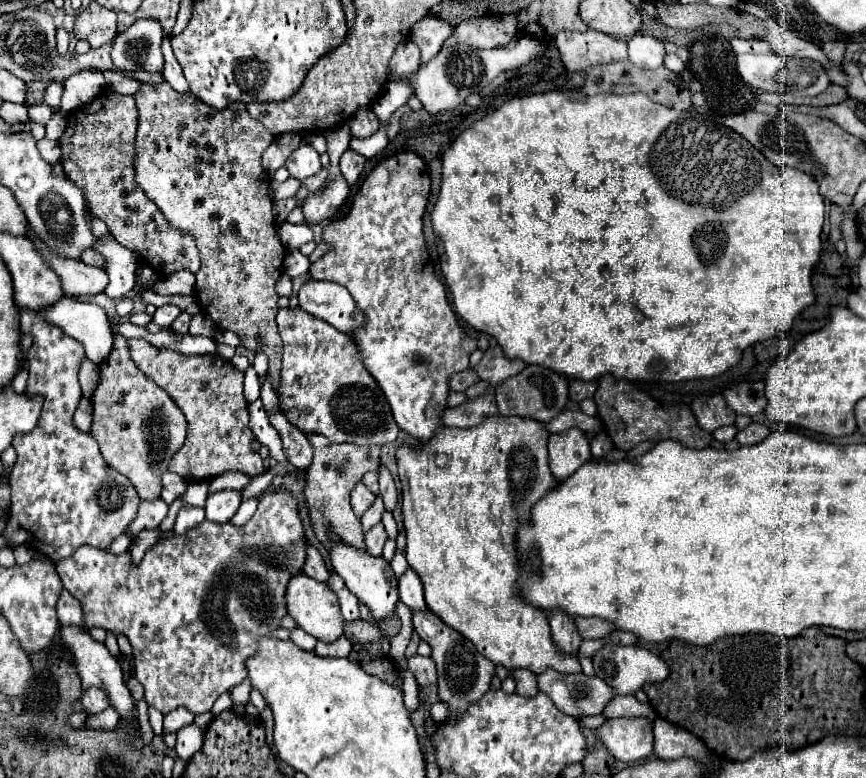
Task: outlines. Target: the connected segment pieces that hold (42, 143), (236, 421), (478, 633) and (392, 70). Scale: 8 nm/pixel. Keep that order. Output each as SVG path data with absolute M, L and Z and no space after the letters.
M40 139L38 141L38 151L46 163L58 163L60 161L60 145L58 141L50 139Z
M130 339L130 355L138 369L144 375L154 377L156 385L160 385L174 399L188 421L186 443L172 457L168 467L170 471L190 481L212 479L224 471L242 471L250 477L266 473L260 453L250 451L254 433L248 427L248 401L242 393L242 371L216 353L208 357L184 355L172 349L158 349L144 339Z
M488 417L484 423L480 423L478 427L470 427L470 429L452 429L452 427L444 427L442 431L438 431L438 435L422 445L416 447L400 447L396 453L396 461L398 461L398 475L400 475L400 483L402 483L402 515L404 515L404 527L406 527L406 559L408 565L420 575L422 585L424 585L424 599L426 605L432 613L436 613L448 627L456 629L460 635L464 635L466 639L470 639L476 647L478 653L482 653L486 659L490 659L496 665L506 667L508 671L516 671L516 669L528 669L534 675L540 675L542 671L556 669L560 673L578 673L582 671L582 667L578 665L578 659L574 655L562 653L558 651L556 643L552 641L550 635L550 625L548 625L548 613L522 601L520 597L520 589L518 589L518 581L522 579L520 573L520 551L518 551L518 527L522 523L530 521L530 511L534 507L534 503L538 499L542 499L544 495L548 495L552 489L556 489L556 479L550 473L548 467L548 451L546 451L546 443L548 441L548 433L544 431L542 423L534 421L534 419L518 419L518 417Z
M408 39L402 45L398 45L398 49L394 51L394 57L390 59L390 65L388 65L388 75L390 79L394 79L400 75L412 73L418 67L420 67L420 49L412 39Z

